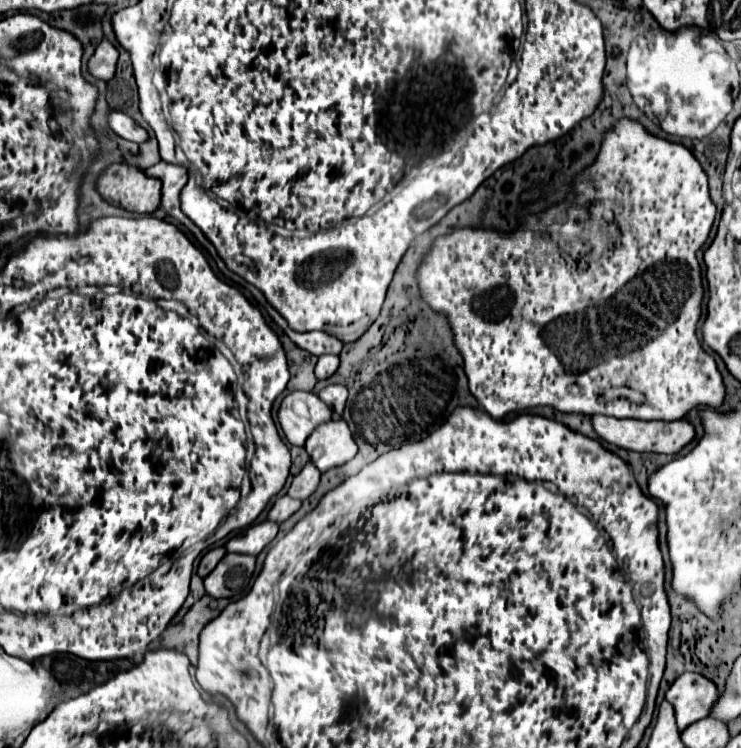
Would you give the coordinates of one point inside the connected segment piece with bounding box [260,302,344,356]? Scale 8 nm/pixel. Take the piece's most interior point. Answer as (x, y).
(316, 343)

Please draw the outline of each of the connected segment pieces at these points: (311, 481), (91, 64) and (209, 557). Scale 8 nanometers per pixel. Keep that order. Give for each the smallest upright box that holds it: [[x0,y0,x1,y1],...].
[[288,462,320,500],[88,40,118,82],[198,548,226,578]]

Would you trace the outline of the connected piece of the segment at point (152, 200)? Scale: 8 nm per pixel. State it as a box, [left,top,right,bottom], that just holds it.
[96,164,160,214]

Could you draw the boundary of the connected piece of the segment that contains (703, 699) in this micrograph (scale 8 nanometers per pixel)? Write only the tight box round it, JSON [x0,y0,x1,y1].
[666,672,718,732]

